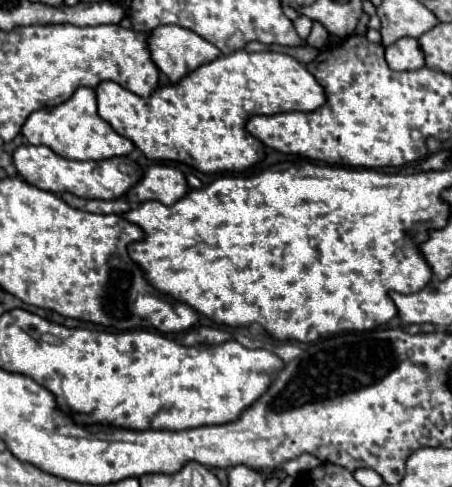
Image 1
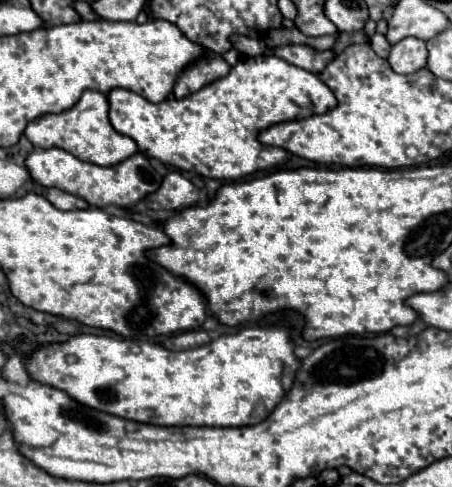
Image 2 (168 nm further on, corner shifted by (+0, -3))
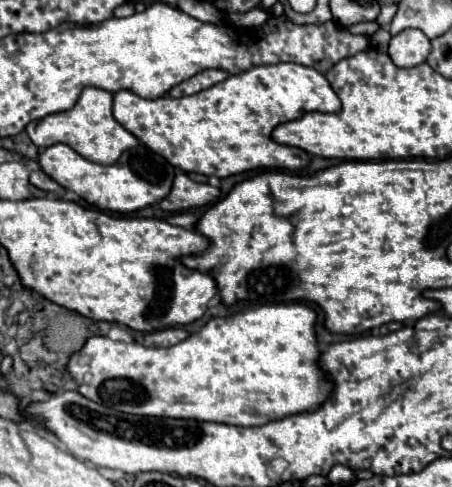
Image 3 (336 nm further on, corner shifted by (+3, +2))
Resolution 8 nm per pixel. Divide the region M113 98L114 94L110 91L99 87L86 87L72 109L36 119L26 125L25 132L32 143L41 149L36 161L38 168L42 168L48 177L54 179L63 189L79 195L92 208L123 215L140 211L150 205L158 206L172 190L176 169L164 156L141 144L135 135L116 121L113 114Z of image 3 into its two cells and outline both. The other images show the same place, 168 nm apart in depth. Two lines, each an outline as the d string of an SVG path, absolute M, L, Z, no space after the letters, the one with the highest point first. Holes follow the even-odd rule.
M86 87L72 109L36 119L26 125L25 132L32 143L41 150L63 143L88 161L104 166L112 165L117 163L122 153L137 147L140 143L135 135L116 121L113 114L113 98L114 94L110 91L99 87Z
M63 143L41 150L36 161L38 168L42 168L42 171L63 189L76 193L92 208L117 215L134 213L150 205L158 206L170 194L176 176L176 169L164 156L158 155L141 143L122 153L117 163L109 166L84 159Z

